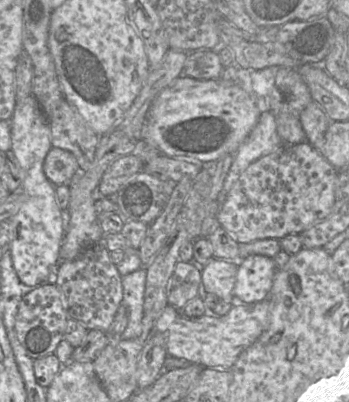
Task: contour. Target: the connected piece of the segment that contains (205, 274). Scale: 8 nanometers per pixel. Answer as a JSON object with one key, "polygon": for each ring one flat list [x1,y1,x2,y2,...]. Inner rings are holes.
{"polygon":[[212,258,204,267,200,268,203,293,213,294,222,302,238,303,234,296,237,265]]}

